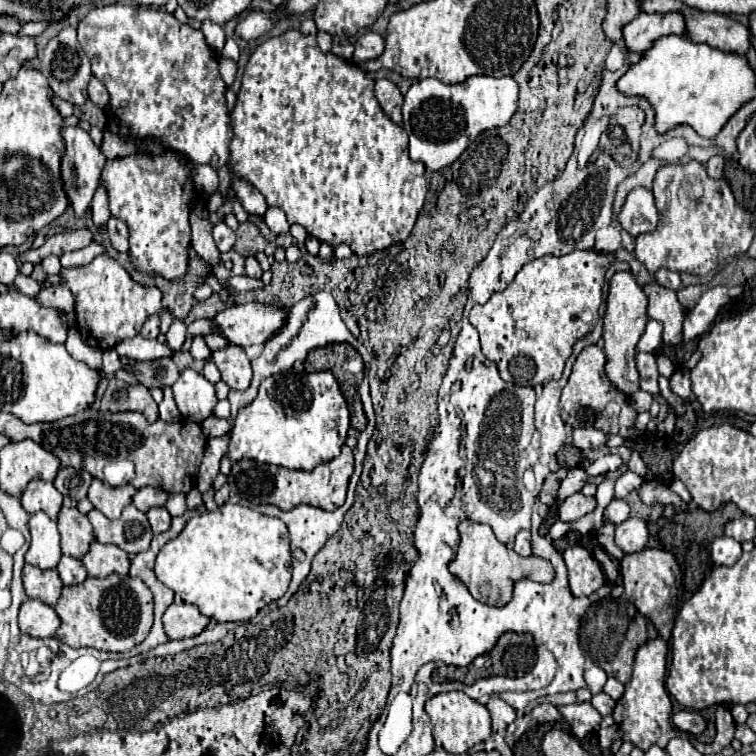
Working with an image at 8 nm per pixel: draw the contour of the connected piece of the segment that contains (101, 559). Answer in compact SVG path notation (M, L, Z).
M92 541L92 547L80 561L90 577L108 577L110 573L126 575L130 567L128 553L124 553L120 547L104 545L98 541Z

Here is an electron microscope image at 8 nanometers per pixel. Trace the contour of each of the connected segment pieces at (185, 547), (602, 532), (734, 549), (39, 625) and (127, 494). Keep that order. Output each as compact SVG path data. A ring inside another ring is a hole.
M224 503L216 511L206 511L188 519L180 535L170 539L156 557L156 577L166 587L170 587L184 603L192 603L200 609L200 613L214 617L216 621L250 621L256 613L280 599L290 583L290 543L282 539L286 535L286 525L262 513L256 513L242 505Z
M604 523L598 529L598 543L614 557L614 559L622 559L624 551L620 551L620 547L616 547L614 543L614 525L612 523Z
M718 537L718 539L712 541L710 557L712 557L714 565L732 567L738 561L740 555L742 555L742 547L740 547L738 541L734 541L730 537Z
M26 599L18 613L18 627L30 637L54 637L60 627L60 619L54 609L42 601Z
M94 479L88 489L88 499L108 519L116 519L116 517L120 517L122 509L132 501L134 493L136 493L136 489L132 485L108 487L100 479Z

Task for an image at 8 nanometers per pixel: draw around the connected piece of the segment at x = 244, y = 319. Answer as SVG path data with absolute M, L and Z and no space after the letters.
M246 303L232 305L212 317L216 333L228 339L232 345L250 347L254 343L264 343L276 329L284 323L284 309Z

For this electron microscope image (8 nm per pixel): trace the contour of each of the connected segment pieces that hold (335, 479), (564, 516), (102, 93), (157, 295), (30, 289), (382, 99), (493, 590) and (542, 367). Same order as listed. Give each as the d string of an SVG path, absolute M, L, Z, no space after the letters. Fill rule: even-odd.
M344 445L336 459L318 465L314 471L292 471L286 467L278 467L278 465L242 459L232 465L228 481L230 481L232 491L236 491L242 499L248 499L254 505L270 503L280 509L292 509L304 503L304 505L320 507L324 511L334 511L346 499L346 487L348 487L348 479L352 471L354 471L352 451L348 445Z
M576 493L576 495L570 495L570 497L560 505L558 517L560 517L560 521L564 521L564 523L572 523L572 521L584 517L586 513L590 513L594 507L596 507L594 497L584 497L582 493Z
M92 77L90 83L88 83L88 99L92 103L96 103L100 109L104 109L106 103L108 103L108 91L96 77Z
M98 255L92 263L74 269L62 269L64 285L76 297L76 325L82 339L90 347L112 349L126 337L134 337L140 333L142 323L158 313L162 293L156 287L140 287L130 279L130 275L116 263L116 259L108 255Z
M18 275L18 277L14 279L14 287L16 287L20 293L28 295L28 297L38 297L38 293L42 291L42 287L40 287L32 277L24 277L24 275Z
M378 79L374 93L376 93L376 99L378 99L380 107L384 109L384 113L394 123L400 123L402 121L402 93L400 93L400 89L390 79Z
M464 519L460 523L458 531L460 531L458 553L452 559L452 563L448 565L448 569L452 571L452 575L456 575L468 587L470 595L474 599L478 599L480 603L488 603L488 605L496 605L496 607L506 605L512 599L514 581L524 579L524 577L538 581L538 583L552 581L554 569L552 569L550 561L540 559L536 555L530 555L530 557L518 555L514 549L508 549L504 543L500 543L488 525Z
M594 249L572 251L562 257L544 255L526 263L514 281L504 291L494 293L486 305L474 305L470 311L470 323L478 329L482 353L498 365L500 377L512 381L508 361L516 355L526 355L536 363L534 385L560 379L574 341L590 333L600 319L598 307L608 265L614 259L624 261L626 257L628 253L624 249L612 255L596 253Z

